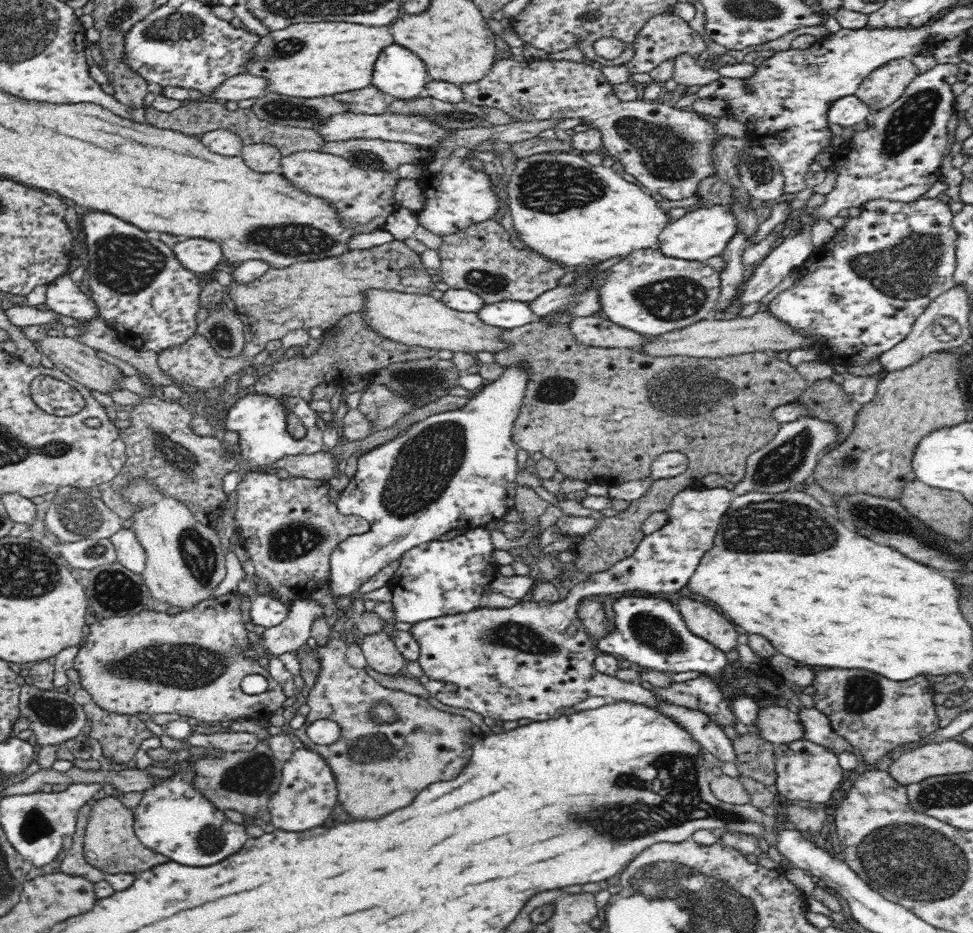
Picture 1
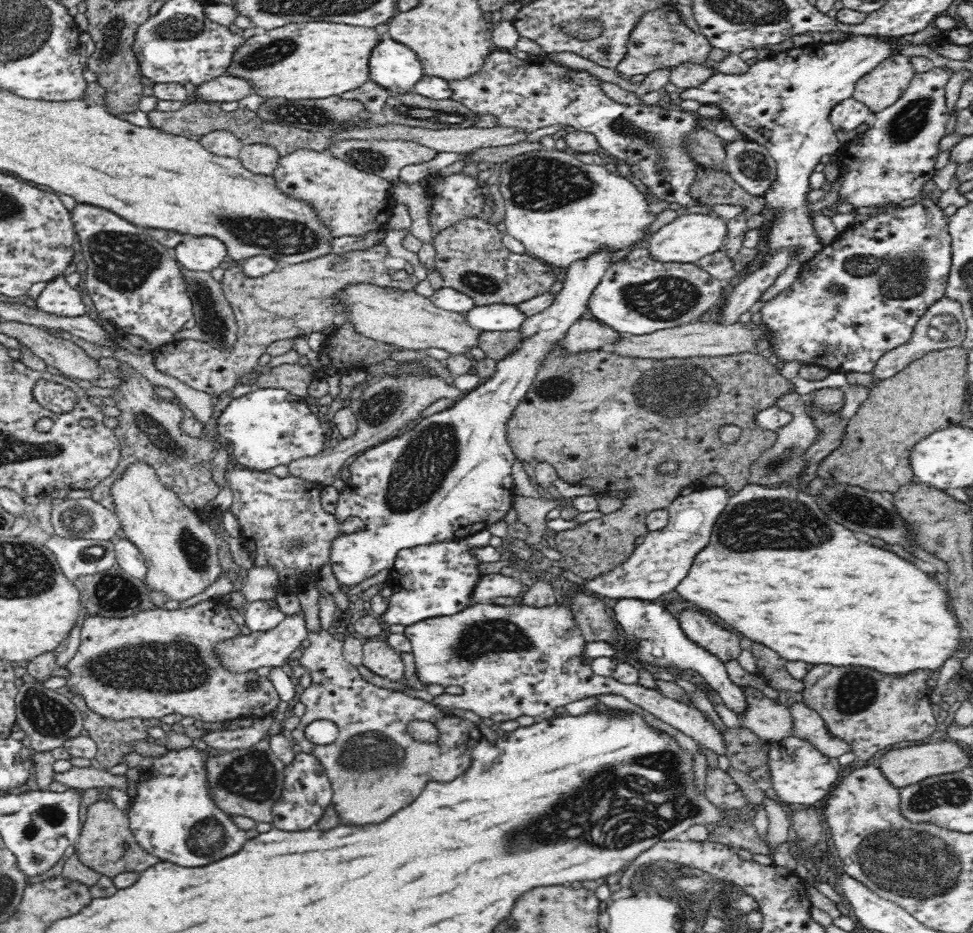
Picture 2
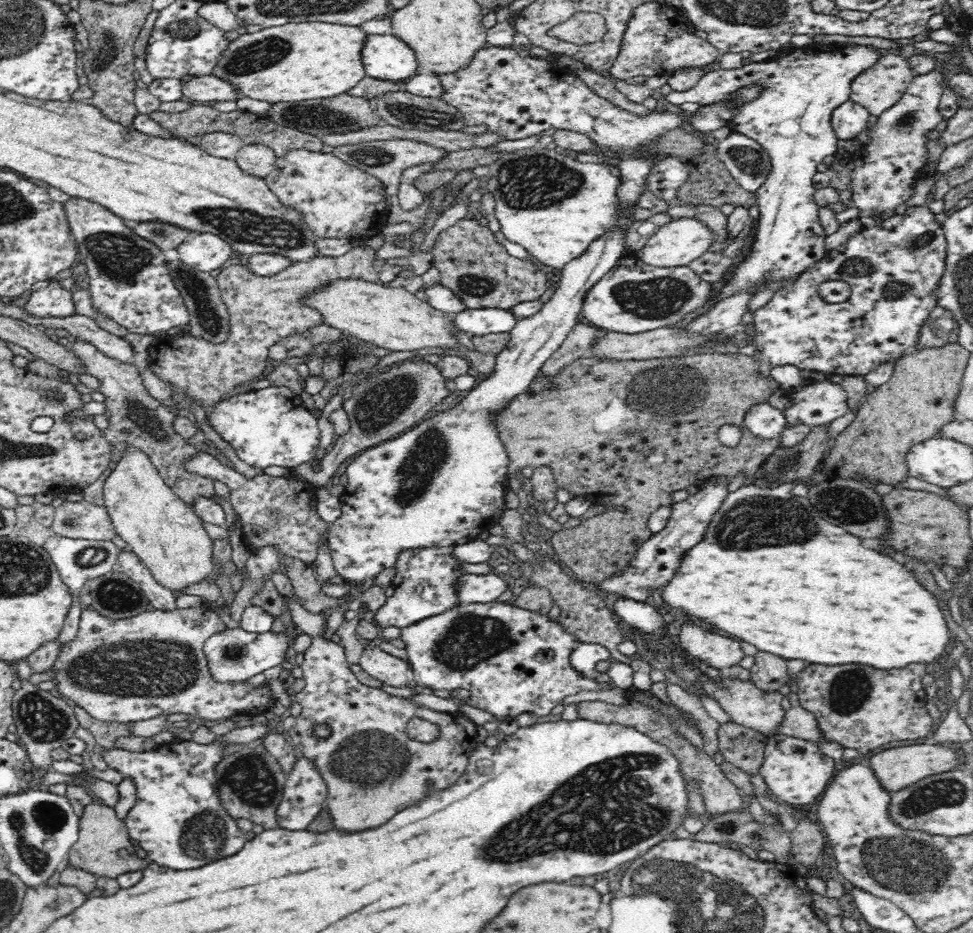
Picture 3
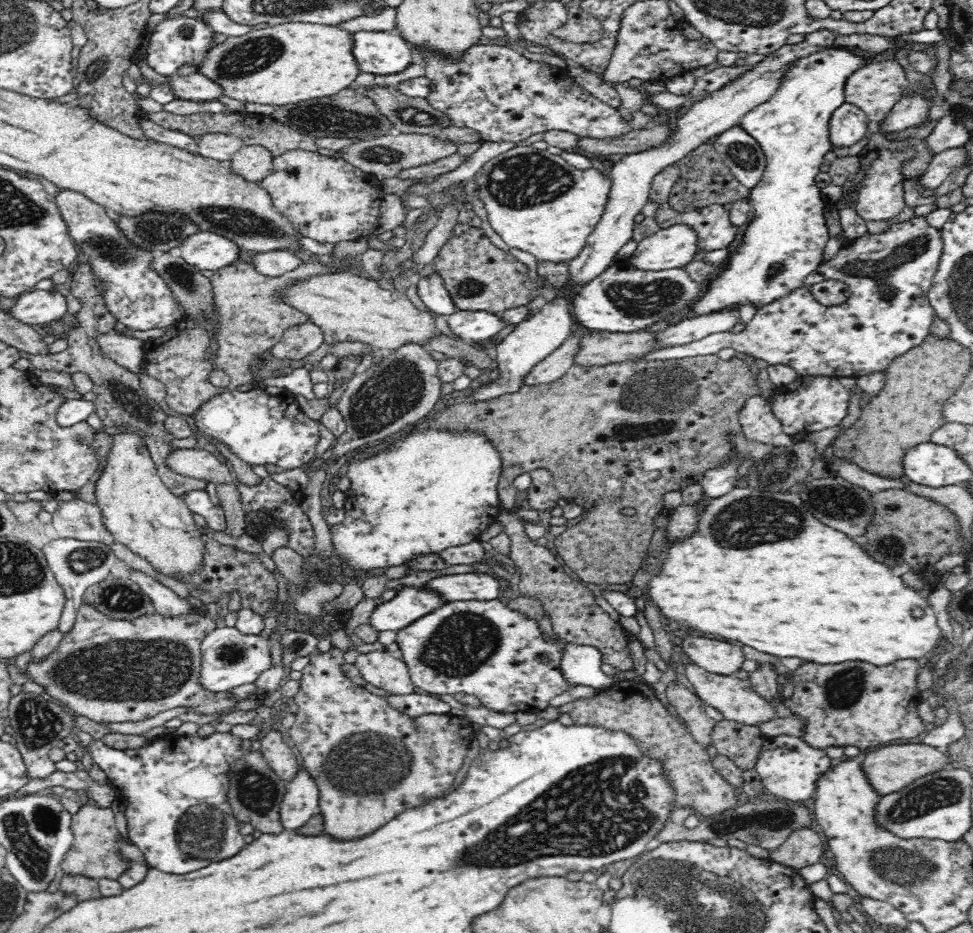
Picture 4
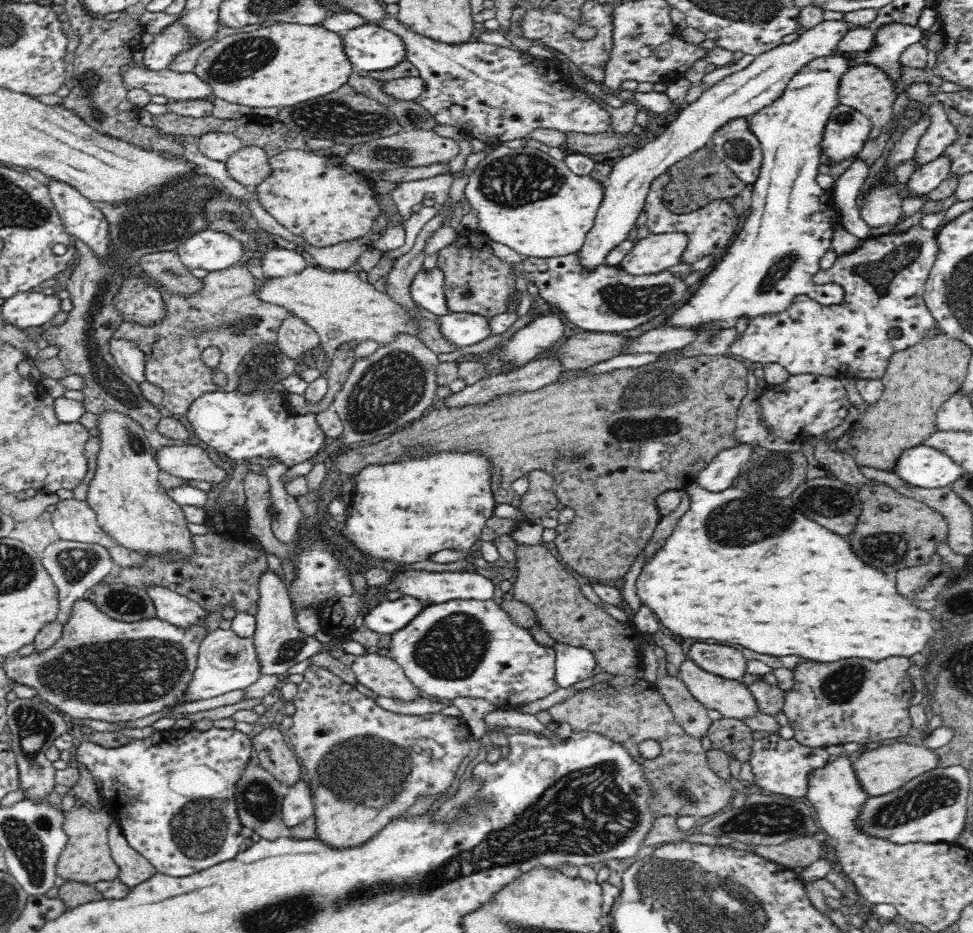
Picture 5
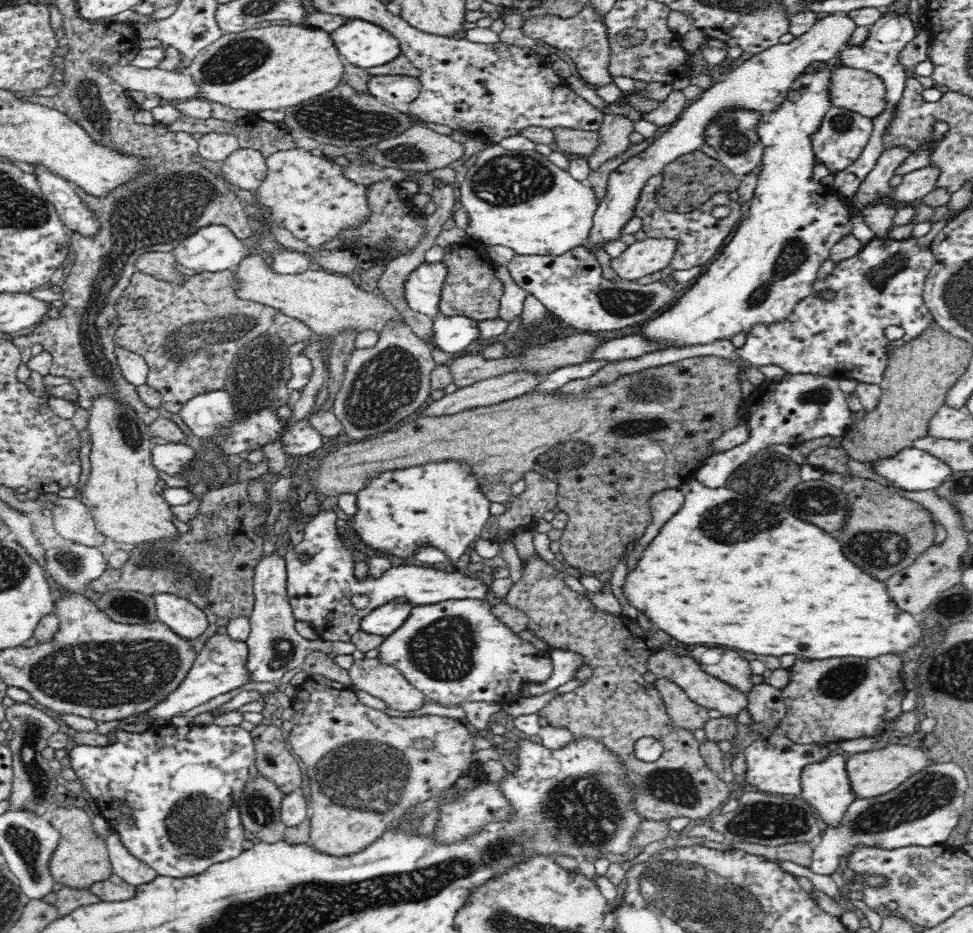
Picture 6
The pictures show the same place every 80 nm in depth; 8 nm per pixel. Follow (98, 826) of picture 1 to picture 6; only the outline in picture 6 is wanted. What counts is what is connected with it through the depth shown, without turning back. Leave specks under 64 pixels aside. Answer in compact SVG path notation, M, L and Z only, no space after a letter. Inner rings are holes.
M56 805L48 813L47 820L60 833L60 841L48 860L48 870L54 883L62 884L64 888L82 890L90 888L95 883L106 881L114 874L107 844L95 833L93 820L84 810Z

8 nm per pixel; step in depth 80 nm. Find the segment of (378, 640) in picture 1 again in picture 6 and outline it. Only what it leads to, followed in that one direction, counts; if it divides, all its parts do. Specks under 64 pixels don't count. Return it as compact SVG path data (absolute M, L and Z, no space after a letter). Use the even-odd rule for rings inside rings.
M378 658L359 659L348 670L351 685L379 698L398 712L416 712L424 705L423 694L394 666L382 665Z

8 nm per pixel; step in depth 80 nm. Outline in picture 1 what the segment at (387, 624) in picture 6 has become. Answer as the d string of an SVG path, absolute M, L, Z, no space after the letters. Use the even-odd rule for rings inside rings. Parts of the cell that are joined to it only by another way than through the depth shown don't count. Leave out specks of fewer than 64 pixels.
M484 527L469 530L448 540L436 539L413 549L407 550L398 560L398 570L388 580L387 586L392 590L391 603L394 608L392 619L396 622L414 624L428 619L446 615L455 615L480 608L485 602L485 593L490 581L494 580L496 564L493 553L496 552L490 541L490 531Z

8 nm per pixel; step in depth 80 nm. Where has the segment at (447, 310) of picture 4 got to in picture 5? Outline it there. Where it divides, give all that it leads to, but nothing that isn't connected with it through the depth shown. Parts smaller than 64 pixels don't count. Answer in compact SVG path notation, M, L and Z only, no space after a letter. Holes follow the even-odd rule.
M438 266L416 272L410 282L410 298L414 305L439 317L448 314L444 282L445 274Z

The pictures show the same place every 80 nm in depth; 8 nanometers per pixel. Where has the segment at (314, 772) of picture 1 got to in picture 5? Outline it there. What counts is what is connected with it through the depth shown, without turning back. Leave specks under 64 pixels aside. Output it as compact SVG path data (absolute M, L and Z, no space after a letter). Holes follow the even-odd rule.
M299 780L287 788L281 806L282 821L286 827L293 828L296 824L302 825L308 816L314 813L313 795L310 786Z

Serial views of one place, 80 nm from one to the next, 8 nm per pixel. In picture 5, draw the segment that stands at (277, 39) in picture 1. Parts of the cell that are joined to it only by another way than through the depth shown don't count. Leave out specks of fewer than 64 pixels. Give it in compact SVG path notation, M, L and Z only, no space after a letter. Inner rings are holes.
M276 23L253 30L221 36L198 56L192 72L212 88L210 99L220 98L252 108L278 108L328 95L341 88L353 74L353 66L346 57L344 39L322 25Z

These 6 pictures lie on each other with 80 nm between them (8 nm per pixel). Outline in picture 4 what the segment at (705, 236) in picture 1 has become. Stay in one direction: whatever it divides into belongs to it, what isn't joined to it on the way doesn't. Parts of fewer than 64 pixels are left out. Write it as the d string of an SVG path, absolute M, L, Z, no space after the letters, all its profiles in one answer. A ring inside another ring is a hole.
M676 223L636 243L630 262L643 271L677 269L692 260L699 242L692 226Z

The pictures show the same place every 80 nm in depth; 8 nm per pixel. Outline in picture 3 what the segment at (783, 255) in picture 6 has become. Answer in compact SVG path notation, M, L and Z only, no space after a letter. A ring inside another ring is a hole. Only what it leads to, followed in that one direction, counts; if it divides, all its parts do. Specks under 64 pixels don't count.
M810 44L788 52L781 51L767 61L746 61L740 68L711 70L704 73L690 90L658 96L662 106L672 108L678 108L684 102L730 104L735 113L734 130L759 142L770 157L770 172L764 184L754 192L759 214L755 218L758 224L752 245L749 253L730 272L730 278L719 286L717 301L738 293L754 296L781 280L784 280L784 288L823 258L827 235L818 217L820 207L814 200L816 189L812 178L822 159L836 154L837 136L831 126L832 112L849 99L854 78L879 58L878 52L868 46L842 44L842 48L838 48L838 44ZM751 87L760 90L758 96L749 103L740 102L740 90Z

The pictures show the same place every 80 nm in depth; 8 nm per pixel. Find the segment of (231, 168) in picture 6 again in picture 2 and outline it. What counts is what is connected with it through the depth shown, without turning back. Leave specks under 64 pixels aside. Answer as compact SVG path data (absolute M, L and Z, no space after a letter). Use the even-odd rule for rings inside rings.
M257 143L242 146L237 157L254 174L272 175L281 155L273 147Z

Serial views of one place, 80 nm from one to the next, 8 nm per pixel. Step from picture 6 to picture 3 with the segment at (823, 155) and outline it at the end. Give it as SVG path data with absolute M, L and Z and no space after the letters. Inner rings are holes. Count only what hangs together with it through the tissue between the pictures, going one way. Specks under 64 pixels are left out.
M848 99L832 112L831 126L837 139L852 140L868 129L871 119L866 108Z

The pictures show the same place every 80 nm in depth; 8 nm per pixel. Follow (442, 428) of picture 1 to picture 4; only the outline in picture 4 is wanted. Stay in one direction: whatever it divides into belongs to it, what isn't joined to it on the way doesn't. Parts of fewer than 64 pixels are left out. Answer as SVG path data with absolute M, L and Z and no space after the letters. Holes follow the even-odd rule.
M814 30L810 34L804 34L804 38L797 44L785 44L770 54L766 54L762 60L752 66L748 72L740 74L738 78L730 80L722 89L714 93L706 94L702 101L697 101L688 109L678 111L677 126L673 128L671 136L662 144L652 146L648 150L622 156L613 164L610 171L612 186L610 186L609 198L606 200L605 210L594 233L588 236L586 245L580 254L569 261L569 276L574 282L590 282L600 276L604 270L613 264L616 252L632 239L632 230L636 222L636 215L649 200L649 192L654 176L662 172L667 166L674 165L690 154L708 139L718 136L729 130L734 124L739 124L740 119L755 106L766 102L781 85L782 78L790 70L790 66L800 57L806 57L810 53L824 50L825 46L835 44L836 37L840 35L833 30ZM562 294L550 302L545 304L538 313L530 317L530 320L525 320L518 323L516 330L506 336L504 341L498 345L494 351L494 359L498 362L500 368L500 378L486 384L484 388L480 388L474 395L474 401L484 401L492 398L498 398L503 395L513 395L521 393L522 380L530 374L531 370L538 362L544 361L549 354L554 353L568 339L572 332L572 308L570 308L570 300L562 298ZM436 429L418 431L387 451L353 463L347 474L351 489L345 492L342 508L345 518L332 528L333 546L344 564L352 568L389 568L413 561L420 555L464 546L478 540L482 532L498 520L502 506L496 486L503 462L500 453L484 435Z

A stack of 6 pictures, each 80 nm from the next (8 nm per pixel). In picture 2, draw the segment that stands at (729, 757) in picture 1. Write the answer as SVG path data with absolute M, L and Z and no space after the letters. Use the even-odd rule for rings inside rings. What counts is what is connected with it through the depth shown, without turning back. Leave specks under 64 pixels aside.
M701 487L697 491L692 491L688 496L677 495L677 497L668 506L669 521L668 524L657 531L649 531L649 533L637 542L633 553L627 558L626 562L615 566L611 571L597 576L592 580L585 581L582 588L577 588L575 592L588 591L589 593L600 594L603 597L610 598L637 598L637 599L653 599L658 598L661 594L672 592L678 582L688 574L694 556L702 550L710 541L712 528L718 520L718 516L726 509L731 490L723 487ZM566 601L561 606L530 607L522 602L503 606L491 602L471 604L468 609L460 613L428 618L425 621L415 622L404 629L404 635L412 645L412 654L415 662L414 680L422 687L430 688L438 685L444 692L430 701L438 708L449 710L472 710L481 718L491 718L495 722L514 720L518 716L532 716L537 721L550 719L558 706L566 706L574 700L582 700L594 694L622 694L632 704L648 710L692 736L696 742L704 744L705 748L714 750L719 755L724 754L724 737L720 729L716 729L696 707L686 706L684 702L666 698L660 691L636 684L622 684L614 677L604 677L595 674L588 663L582 663L580 654L586 646L586 638L576 626Z

